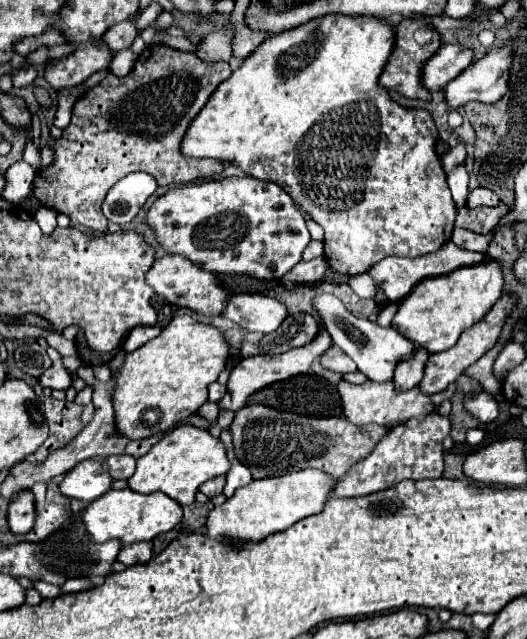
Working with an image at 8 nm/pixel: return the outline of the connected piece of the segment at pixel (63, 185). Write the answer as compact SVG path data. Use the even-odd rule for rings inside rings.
M148 45L134 65L134 71L128 77L116 77L108 73L96 87L86 91L72 109L72 121L62 131L60 141L50 139L50 147L54 149L54 163L48 169L38 169L32 193L40 201L40 205L56 209L70 217L72 225L86 225L100 233L106 231L106 217L102 213L102 203L106 193L126 175L144 171L150 173L160 187L168 185L188 185L198 177L214 177L224 171L222 161L212 159L192 159L184 157L180 151L184 133L188 131L194 117L208 103L210 95L216 87L228 79L232 73L226 61L202 61L196 55L176 51L168 45Z

